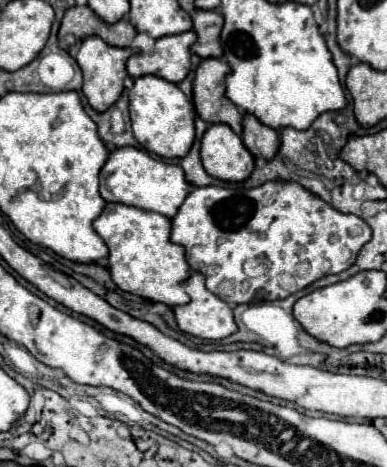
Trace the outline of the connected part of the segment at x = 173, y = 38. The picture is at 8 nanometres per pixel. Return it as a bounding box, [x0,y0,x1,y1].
[127,31,195,83]

